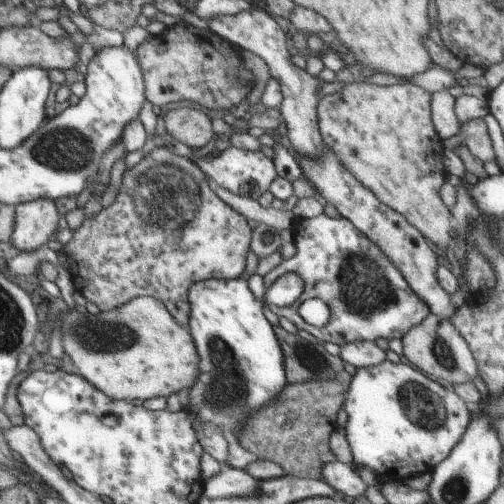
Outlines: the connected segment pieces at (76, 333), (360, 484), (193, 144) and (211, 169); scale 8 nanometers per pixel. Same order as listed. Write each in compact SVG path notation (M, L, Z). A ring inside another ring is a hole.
M138 296L114 310L101 311L96 315L78 307L75 310L68 309L47 323L47 329L51 333L57 327L62 333L64 354L68 354L72 363L78 367L79 375L86 378L94 388L104 392L108 398L124 401L146 401L156 396L167 398L180 390L190 390L196 384L198 352L189 328L180 326L166 306L150 296Z
M335 461L322 468L322 479L328 482L336 492L345 497L357 498L366 494L368 485L362 480L351 464Z
M174 108L161 114L162 131L191 148L205 147L212 137L212 122L202 110Z
M231 146L216 158L201 158L197 162L197 166L209 181L222 186L224 190L256 201L259 201L264 192L269 191L270 184L277 178L273 160L263 154L261 150L248 151Z

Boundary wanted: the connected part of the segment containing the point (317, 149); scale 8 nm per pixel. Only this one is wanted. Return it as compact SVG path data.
M247 8L240 13L214 16L206 20L211 32L219 38L238 46L241 50L247 50L261 57L267 64L272 78L276 79L282 87L284 100L280 106L280 115L284 118L288 131L288 141L292 148L302 156L318 158L326 146L318 126L316 106L321 100L318 96L322 81L318 77L312 77L306 70L294 66L291 61L292 53L287 42L287 36L276 20L263 8Z

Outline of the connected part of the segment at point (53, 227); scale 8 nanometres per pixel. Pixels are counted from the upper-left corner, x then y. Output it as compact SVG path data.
M38 198L18 204L9 242L21 252L32 252L54 238L60 218L54 200Z

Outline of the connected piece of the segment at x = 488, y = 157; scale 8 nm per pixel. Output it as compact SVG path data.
M483 118L468 120L459 128L460 141L467 149L482 162L494 161L496 154L493 150L492 138L488 134L488 126Z

